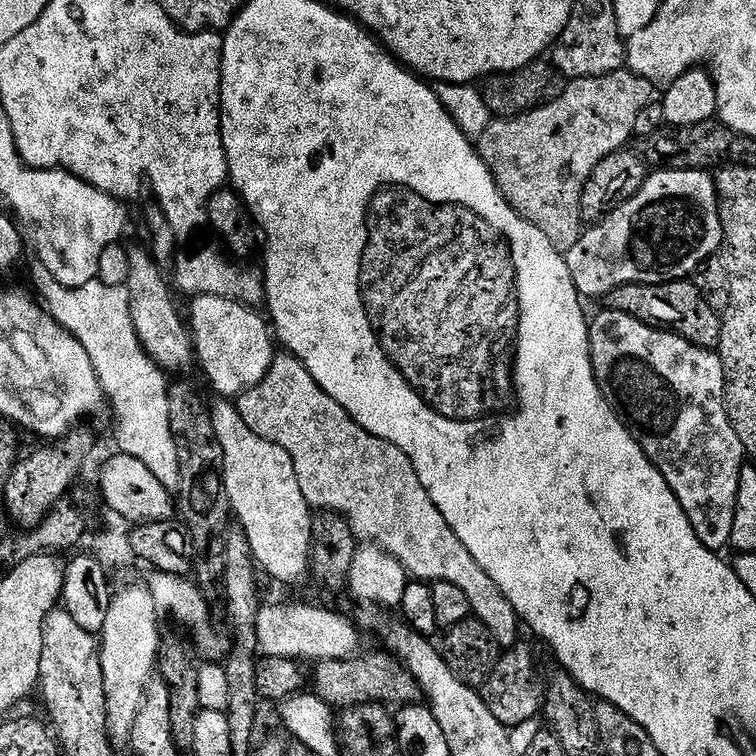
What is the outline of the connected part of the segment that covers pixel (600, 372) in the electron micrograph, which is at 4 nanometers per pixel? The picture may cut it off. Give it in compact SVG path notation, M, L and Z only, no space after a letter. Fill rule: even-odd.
M603 310L591 317L588 325L588 345L596 384L606 402L616 411L616 417L638 442L646 458L666 478L666 486L678 498L694 534L708 548L724 550L732 543L740 472L746 466L746 453L724 403L724 367L719 355L683 340L671 330L644 324L639 315Z

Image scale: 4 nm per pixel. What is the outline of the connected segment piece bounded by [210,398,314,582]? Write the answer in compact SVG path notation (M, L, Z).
M218 398L214 402L210 411L222 448L224 492L233 517L246 534L259 569L278 582L296 582L307 576L311 567L314 512L302 495L293 459L282 446L259 438L250 430L229 399Z

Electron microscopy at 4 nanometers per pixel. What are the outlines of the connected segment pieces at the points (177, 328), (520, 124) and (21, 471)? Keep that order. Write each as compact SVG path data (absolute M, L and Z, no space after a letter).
M147 247L128 248L130 274L126 285L130 294L130 318L134 318L134 330L146 350L146 354L165 373L184 372L194 364L194 349L189 327L176 309L173 289L165 269L152 259Z
M627 70L611 72L605 76L595 76L594 78L582 78L581 80L573 80L565 83L564 92L558 98L554 98L554 102L543 104L540 108L530 110L521 116L515 116L509 120L493 119L490 126L486 126L486 130L480 135L478 141L478 151L484 159L484 164L490 170L490 174L494 178L494 182L498 186L498 190L502 194L502 198L506 198L508 203L515 212L522 218L526 218L526 222L530 222L534 226L538 226L538 230L542 230L542 234L546 234L546 238L550 238L550 242L557 250L566 254L574 246L574 242L578 242L582 231L582 221L580 219L580 203L582 202L582 190L586 186L586 182L590 178L590 174L594 170L594 166L598 166L598 162L602 162L602 158L606 158L610 154L621 151L625 147L627 140L633 139L632 131L634 130L634 121L638 119L638 114L642 110L646 110L646 106L653 103L654 86L646 78L642 78L638 74Z
M77 426L59 440L45 443L45 448L30 453L28 457L25 455L2 484L4 504L8 507L9 518L14 523L21 524L18 526L24 530L38 527L52 507L69 495L68 487L83 470L84 459L95 444L95 438L84 429L84 426Z

